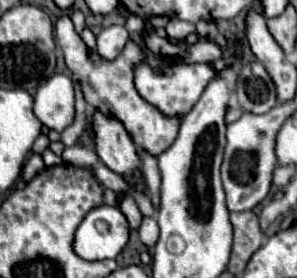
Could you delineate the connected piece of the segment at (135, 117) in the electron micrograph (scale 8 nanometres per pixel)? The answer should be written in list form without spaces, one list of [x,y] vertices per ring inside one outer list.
[[[68,17],[58,19],[54,25],[54,31],[56,31],[56,41],[60,43],[60,47],[64,51],[66,65],[72,71],[72,79],[80,81],[82,91],[84,91],[84,99],[90,107],[98,107],[104,113],[120,119],[124,123],[126,131],[132,135],[134,143],[152,155],[160,155],[164,149],[168,149],[174,143],[174,139],[178,135],[178,127],[180,127],[178,119],[164,117],[156,107],[146,103],[134,89],[132,69],[136,63],[144,61],[144,55],[136,43],[128,41],[124,51],[114,61],[106,61],[98,55],[90,55],[88,49],[82,47],[82,39],[74,31],[74,25]]]

